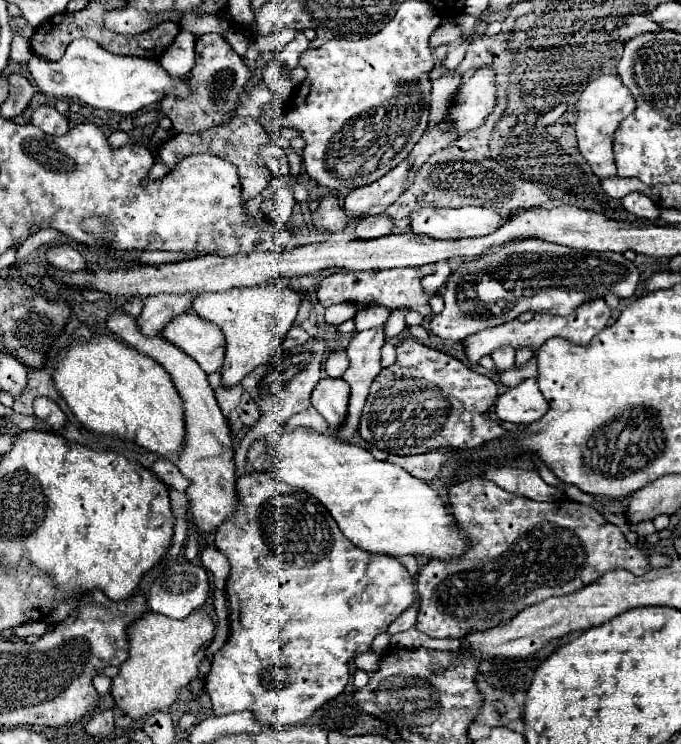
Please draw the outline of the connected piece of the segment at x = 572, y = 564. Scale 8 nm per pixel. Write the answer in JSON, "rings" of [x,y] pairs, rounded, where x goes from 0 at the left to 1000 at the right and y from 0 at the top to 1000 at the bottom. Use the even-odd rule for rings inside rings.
{"rings":[[[692,642],[686,648],[677,648],[671,653],[665,653],[659,659],[659,688],[668,694],[668,699],[677,704],[677,710],[686,715],[686,720],[695,726],[692,737],[674,747],[674,750],[665,750],[659,755],[648,755],[648,753],[630,753],[627,761],[621,761],[615,766],[615,774],[612,774],[612,796],[618,801],[618,820],[615,820],[615,828],[612,828],[612,847],[633,855],[633,858],[677,858],[689,849],[698,849],[698,847],[715,847],[715,844],[724,844],[727,839],[736,839],[736,836],[744,836],[747,831],[753,831],[759,823],[765,823],[765,817],[774,817],[774,815],[783,815],[800,804],[809,804],[809,801],[827,801],[827,798],[838,798],[838,796],[847,796],[853,793],[856,788],[874,782],[877,777],[883,777],[888,769],[894,766],[903,766],[903,763],[918,763],[930,772],[947,772],[950,766],[956,766],[953,761],[953,750],[947,747],[944,737],[938,731],[927,731],[918,718],[897,702],[891,702],[885,696],[885,691],[880,691],[874,683],[868,680],[859,680],[859,677],[850,677],[850,675],[841,675],[841,672],[821,672],[821,675],[786,675],[786,672],[777,672],[777,669],[768,669],[768,667],[759,667],[759,664],[747,664],[742,661],[739,656],[733,656],[730,651],[712,645],[712,642]]]}

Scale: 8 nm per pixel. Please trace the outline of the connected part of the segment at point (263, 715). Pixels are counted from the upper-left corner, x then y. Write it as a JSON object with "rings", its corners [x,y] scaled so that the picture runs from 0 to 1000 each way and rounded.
{"rings":[[[389,632],[389,634],[366,634],[357,637],[348,645],[348,664],[354,669],[348,691],[339,694],[330,704],[325,704],[325,710],[316,718],[316,734],[330,742],[330,747],[339,755],[339,772],[333,777],[333,804],[336,804],[336,833],[339,833],[339,855],[330,863],[330,868],[325,871],[325,876],[319,876],[310,887],[310,903],[301,911],[301,930],[307,933],[310,944],[313,944],[313,960],[336,960],[336,957],[354,957],[354,954],[369,954],[377,968],[383,970],[395,970],[395,973],[439,973],[445,968],[451,968],[465,952],[471,952],[477,944],[495,938],[504,925],[512,917],[512,890],[524,882],[533,879],[545,871],[548,860],[554,852],[568,849],[571,839],[592,825],[609,806],[609,785],[606,777],[601,774],[598,763],[571,747],[551,747],[551,745],[539,745],[533,739],[527,739],[524,734],[518,734],[498,712],[498,707],[492,704],[492,699],[486,696],[486,691],[480,688],[480,683],[460,669],[457,664],[430,656],[413,645],[407,645],[407,640],[401,640],[401,632]]]}

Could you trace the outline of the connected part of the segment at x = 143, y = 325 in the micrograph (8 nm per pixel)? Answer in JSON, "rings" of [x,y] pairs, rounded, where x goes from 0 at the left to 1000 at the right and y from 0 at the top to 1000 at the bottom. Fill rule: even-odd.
{"rings":[[[228,395],[213,401],[213,411],[207,417],[207,422],[201,425],[201,438],[207,444],[207,449],[213,452],[231,452],[236,446],[236,441],[254,427],[263,425],[269,419],[275,419],[275,414],[280,411],[283,398],[280,395]]]}

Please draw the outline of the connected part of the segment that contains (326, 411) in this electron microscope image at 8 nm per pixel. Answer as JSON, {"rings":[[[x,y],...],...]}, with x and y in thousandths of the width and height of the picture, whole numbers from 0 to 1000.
{"rings":[[[471,508],[460,524],[460,548],[480,565],[483,575],[498,575],[510,559],[512,516],[504,508]]]}

